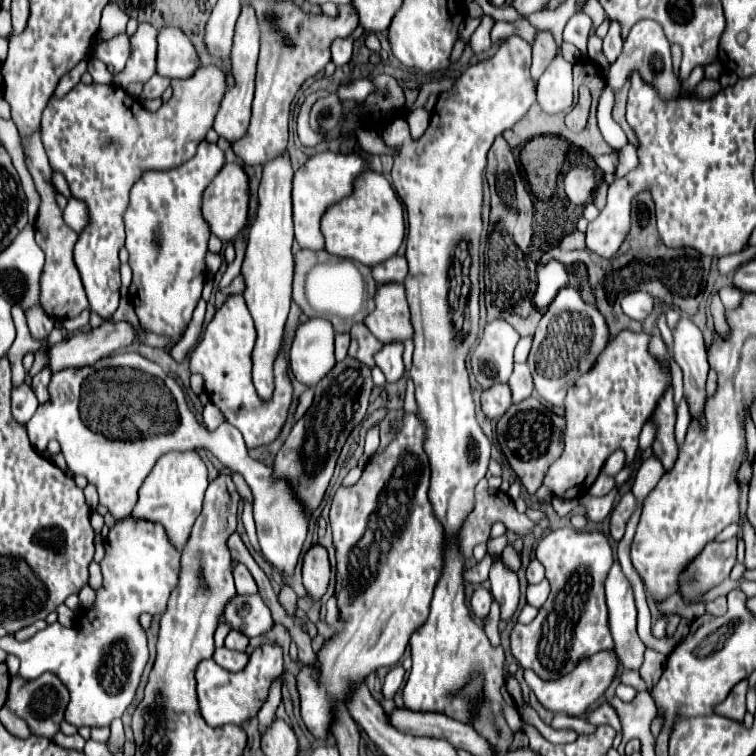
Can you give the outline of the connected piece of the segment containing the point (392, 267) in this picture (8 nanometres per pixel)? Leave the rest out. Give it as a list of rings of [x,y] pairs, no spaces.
[[[393,255],[379,265],[371,265],[371,275],[377,283],[403,283],[407,277],[407,259],[403,255]]]

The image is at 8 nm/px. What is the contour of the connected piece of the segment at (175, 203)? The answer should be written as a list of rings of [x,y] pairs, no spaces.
[[[201,141],[197,145],[197,153],[193,159],[185,161],[183,165],[171,169],[171,171],[147,171],[139,177],[139,181],[131,187],[129,193],[129,207],[123,213],[123,223],[127,231],[125,247],[129,251],[129,267],[133,271],[133,281],[129,287],[129,299],[135,307],[135,313],[139,317],[139,325],[149,331],[171,339],[171,347],[181,339],[185,333],[193,309],[197,307],[201,299],[201,289],[207,275],[205,265],[205,253],[207,253],[207,241],[209,231],[207,223],[201,219],[201,197],[203,189],[213,181],[213,177],[219,173],[219,169],[225,165],[225,153],[209,141]]]

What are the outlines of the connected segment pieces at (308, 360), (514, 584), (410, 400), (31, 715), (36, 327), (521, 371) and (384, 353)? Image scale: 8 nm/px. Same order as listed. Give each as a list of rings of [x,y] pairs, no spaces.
[[[307,319],[297,327],[289,359],[295,379],[307,387],[315,387],[335,365],[333,325],[323,319]]]
[[[495,561],[489,573],[491,581],[491,595],[501,607],[501,621],[509,623],[517,611],[519,605],[519,581],[517,573],[507,569],[503,561]]]
[[[409,377],[407,378],[407,389],[403,409],[405,412],[410,412],[413,414],[417,413],[417,404],[415,400],[415,386],[413,381]]]
[[[45,673],[45,675],[41,675],[39,679],[33,679],[33,681],[25,681],[21,677],[15,677],[11,681],[11,685],[9,685],[9,693],[7,693],[5,705],[29,725],[31,735],[53,739],[53,735],[59,731],[59,725],[63,721],[63,713],[65,713],[67,701],[69,701],[67,689],[63,689],[61,681],[55,675]]]
[[[41,305],[29,307],[25,311],[25,315],[27,315],[27,325],[35,339],[45,339],[49,335],[49,331],[53,329],[53,319],[41,309]]]
[[[515,363],[515,369],[513,369],[507,385],[511,387],[513,403],[519,403],[519,401],[527,399],[533,393],[533,381],[531,381],[529,367],[525,363]]]
[[[393,341],[393,343],[383,345],[381,351],[375,355],[375,365],[385,373],[389,383],[395,383],[405,373],[401,353],[403,353],[403,343],[401,341]]]

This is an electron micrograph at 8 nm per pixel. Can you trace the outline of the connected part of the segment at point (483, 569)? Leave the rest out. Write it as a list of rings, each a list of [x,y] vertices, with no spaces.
[[[487,555],[483,561],[481,561],[481,563],[477,563],[475,567],[465,569],[463,579],[465,579],[467,583],[483,583],[483,581],[487,581],[487,573],[489,573],[491,564],[492,557]]]

